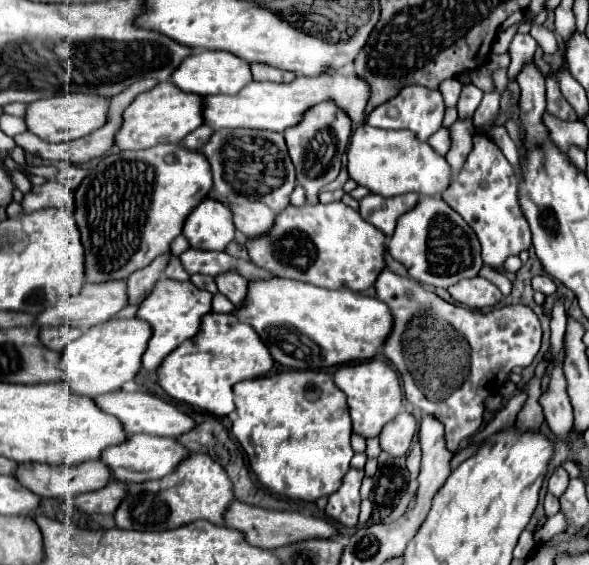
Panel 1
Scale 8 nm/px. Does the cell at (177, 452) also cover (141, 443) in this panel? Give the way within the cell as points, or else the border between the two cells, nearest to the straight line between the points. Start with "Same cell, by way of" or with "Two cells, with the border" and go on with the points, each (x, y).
Same cell, by way of (172, 445)

